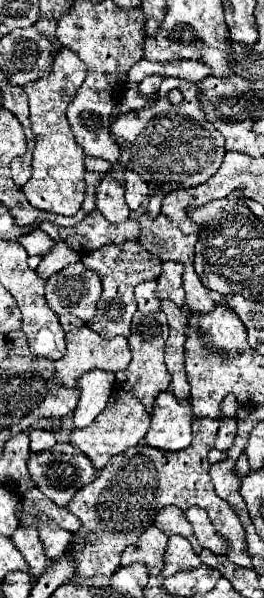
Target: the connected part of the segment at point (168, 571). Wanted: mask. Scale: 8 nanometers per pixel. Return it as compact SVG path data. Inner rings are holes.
M179 535L169 537L169 543L167 543L163 559L165 559L165 567L161 571L161 577L171 577L181 569L191 569L191 567L201 565L199 555L195 555L195 551L191 549L189 541L179 537Z

